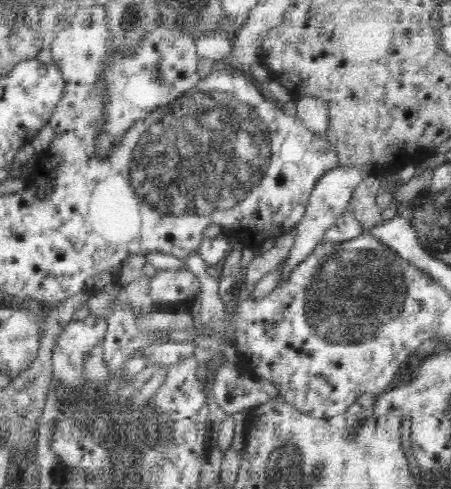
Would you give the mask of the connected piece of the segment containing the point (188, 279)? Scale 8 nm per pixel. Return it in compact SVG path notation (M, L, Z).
M156 269L156 274L149 278L149 295L155 306L190 302L200 289L198 277L188 269Z

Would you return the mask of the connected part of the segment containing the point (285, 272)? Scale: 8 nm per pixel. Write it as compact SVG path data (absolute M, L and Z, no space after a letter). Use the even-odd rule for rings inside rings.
M338 167L330 169L323 174L321 179L316 181L313 186L310 198L304 213L304 216L295 224L296 230L294 244L288 253L288 256L283 261L279 280L286 280L290 276L290 272L306 260L306 256L312 254L312 250L320 244L324 238L324 234L328 232L328 228L334 226L336 219L347 210L352 193L359 182L362 182L368 174L360 168L353 167Z

